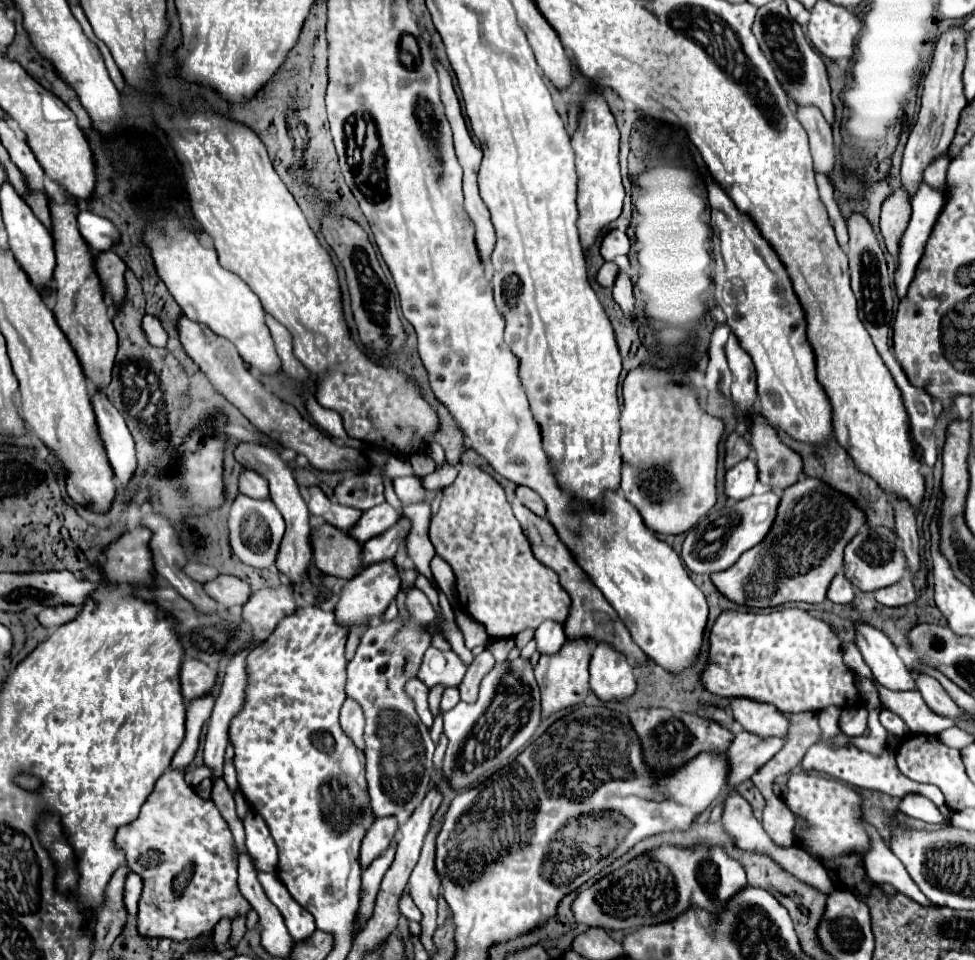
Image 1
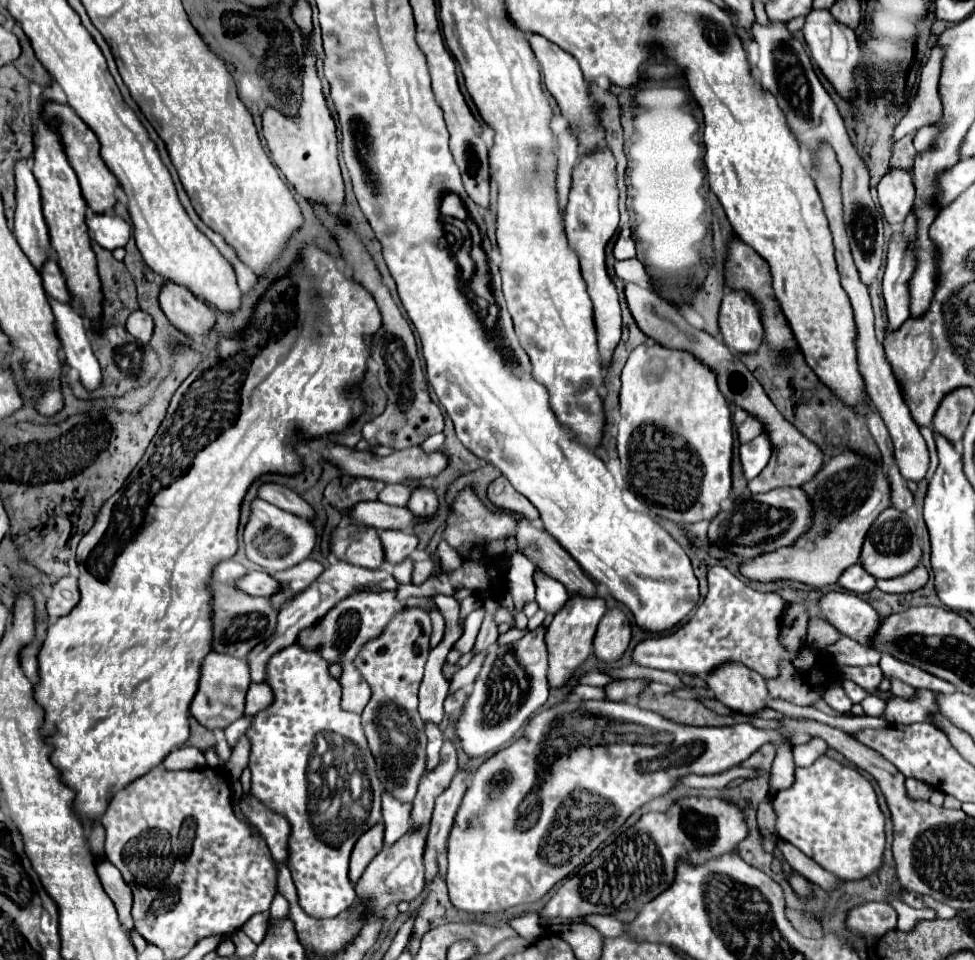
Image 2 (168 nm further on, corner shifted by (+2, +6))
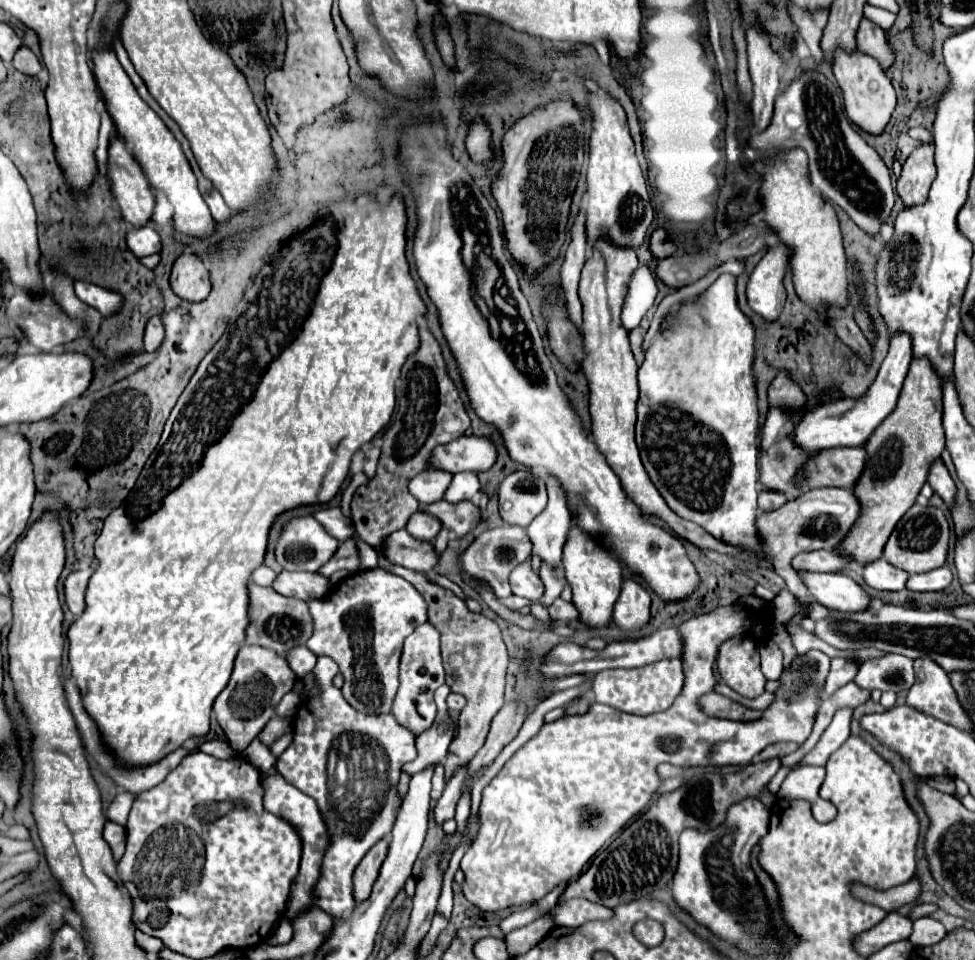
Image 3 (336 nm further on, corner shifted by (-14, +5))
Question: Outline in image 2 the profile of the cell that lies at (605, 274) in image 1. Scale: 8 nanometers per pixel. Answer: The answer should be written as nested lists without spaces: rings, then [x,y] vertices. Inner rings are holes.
[[[638,259],[616,261],[614,263],[614,271],[616,271],[616,277],[624,279],[626,283],[628,281],[632,281],[632,283],[646,283],[648,281],[648,275],[644,271],[644,265]]]

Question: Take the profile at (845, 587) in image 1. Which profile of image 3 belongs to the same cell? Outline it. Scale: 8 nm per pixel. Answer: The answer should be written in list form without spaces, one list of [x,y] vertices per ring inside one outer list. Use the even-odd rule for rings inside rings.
[[[884,558],[864,566],[864,580],[874,590],[886,590],[886,592],[904,590],[908,578],[910,578],[908,572],[888,564]]]

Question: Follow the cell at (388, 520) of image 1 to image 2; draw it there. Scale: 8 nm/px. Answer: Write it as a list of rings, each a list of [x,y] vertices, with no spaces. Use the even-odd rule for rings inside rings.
[[[386,485],[386,487],[380,491],[378,497],[380,497],[382,503],[404,507],[404,503],[406,503],[408,497],[410,497],[410,491],[408,491],[404,485]]]

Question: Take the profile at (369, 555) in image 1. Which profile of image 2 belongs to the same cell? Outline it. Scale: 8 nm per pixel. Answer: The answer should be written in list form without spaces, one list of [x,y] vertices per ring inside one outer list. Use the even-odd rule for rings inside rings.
[[[418,489],[410,495],[406,509],[416,517],[416,519],[424,519],[428,515],[434,513],[434,509],[438,507],[438,499],[434,495],[432,489]]]

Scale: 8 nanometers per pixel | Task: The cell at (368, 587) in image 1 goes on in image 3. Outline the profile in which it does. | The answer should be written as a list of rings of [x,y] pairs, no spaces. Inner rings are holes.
[[[416,510],[410,520],[408,520],[408,526],[406,530],[412,532],[412,536],[416,538],[422,538],[422,540],[434,540],[434,536],[438,534],[438,530],[442,528],[440,520],[424,510]]]

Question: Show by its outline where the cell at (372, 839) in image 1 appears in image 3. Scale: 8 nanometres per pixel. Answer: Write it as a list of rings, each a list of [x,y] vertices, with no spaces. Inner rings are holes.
[[[380,840],[380,844],[374,844],[370,848],[370,852],[358,864],[358,868],[354,872],[354,900],[356,900],[356,904],[364,902],[370,896],[386,852],[388,852],[388,840]]]

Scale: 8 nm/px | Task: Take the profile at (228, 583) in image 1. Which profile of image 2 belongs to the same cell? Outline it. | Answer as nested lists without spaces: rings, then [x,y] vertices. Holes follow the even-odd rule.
[[[250,571],[234,581],[234,587],[246,595],[270,597],[272,591],[278,591],[278,583],[264,571]]]

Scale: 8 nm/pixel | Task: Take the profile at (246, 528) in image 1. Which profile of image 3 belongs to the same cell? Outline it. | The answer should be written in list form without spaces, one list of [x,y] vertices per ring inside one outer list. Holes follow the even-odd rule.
[[[296,518],[288,522],[276,546],[276,560],[284,570],[316,572],[338,550],[338,540],[332,538],[316,518]]]

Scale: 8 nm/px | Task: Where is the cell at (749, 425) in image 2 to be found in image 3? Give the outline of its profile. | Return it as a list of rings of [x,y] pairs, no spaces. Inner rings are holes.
[[[782,370],[770,384],[768,388],[768,402],[770,406],[780,406],[784,404],[786,408],[802,406],[804,402],[804,392],[796,380],[790,378],[786,370]]]

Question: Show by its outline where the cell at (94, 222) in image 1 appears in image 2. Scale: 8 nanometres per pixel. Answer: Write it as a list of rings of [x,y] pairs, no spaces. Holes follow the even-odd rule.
[[[94,213],[86,219],[86,225],[92,233],[92,239],[108,251],[124,247],[130,239],[130,225],[112,213]]]

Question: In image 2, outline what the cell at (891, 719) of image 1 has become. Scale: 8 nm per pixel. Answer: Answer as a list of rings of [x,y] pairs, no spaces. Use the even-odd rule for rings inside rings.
[[[868,695],[864,701],[862,701],[862,707],[866,711],[866,715],[874,715],[874,717],[882,717],[884,711],[886,711],[886,703],[882,699],[876,699],[872,695]]]

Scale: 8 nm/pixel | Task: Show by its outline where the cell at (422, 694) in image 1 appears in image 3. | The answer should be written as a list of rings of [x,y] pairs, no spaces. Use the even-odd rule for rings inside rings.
[[[440,764],[438,768],[435,768],[432,777],[432,790],[430,794],[431,798],[437,801],[442,796],[445,786],[445,768],[442,766],[442,764]]]

